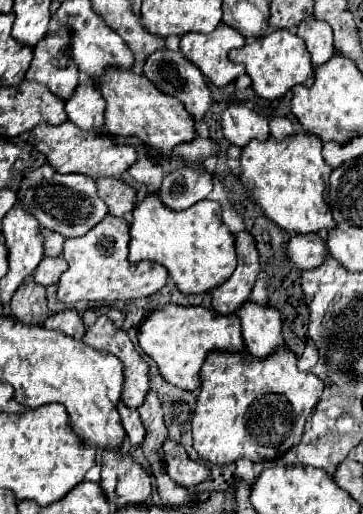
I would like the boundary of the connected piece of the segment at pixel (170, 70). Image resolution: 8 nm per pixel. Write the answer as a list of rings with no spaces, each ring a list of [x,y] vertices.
[[[157,50],[153,56],[147,58],[145,66],[143,66],[143,72],[145,76],[165,94],[169,96],[175,96],[177,100],[183,102],[183,106],[187,108],[187,112],[193,116],[195,122],[203,122],[207,112],[211,110],[213,106],[213,96],[211,96],[211,90],[201,74],[201,70],[191,64],[189,60],[185,60],[185,56],[177,50],[177,52],[171,52],[171,50]]]

